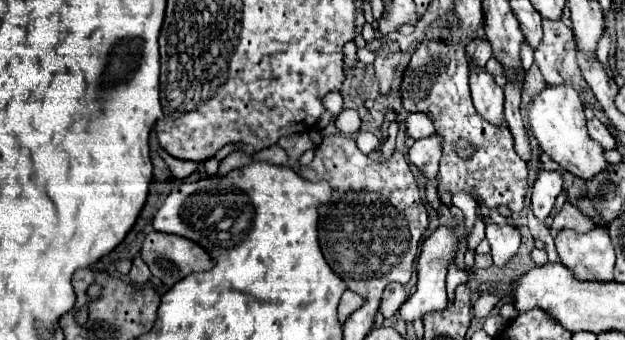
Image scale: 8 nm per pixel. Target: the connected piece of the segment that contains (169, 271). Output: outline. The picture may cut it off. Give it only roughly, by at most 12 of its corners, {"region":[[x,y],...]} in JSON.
{"region":[[162,232],[146,236],[140,256],[152,276],[174,286],[208,270],[198,244]]}

